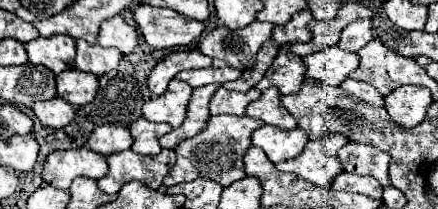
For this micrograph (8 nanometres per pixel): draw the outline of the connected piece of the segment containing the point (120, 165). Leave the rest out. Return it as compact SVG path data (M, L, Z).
M127 149L117 155L109 155L107 163L109 173L97 181L103 193L119 193L119 189L133 179L145 183L151 189L159 189L163 185L165 175L175 165L175 151L161 149L159 155L147 157Z

